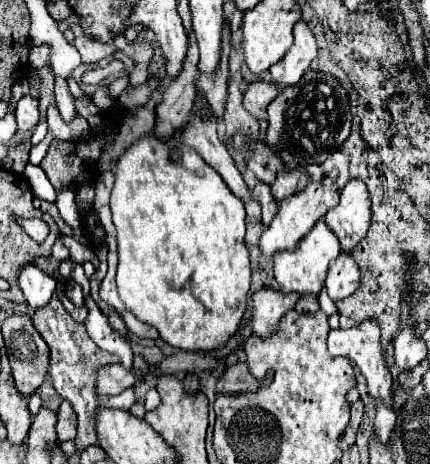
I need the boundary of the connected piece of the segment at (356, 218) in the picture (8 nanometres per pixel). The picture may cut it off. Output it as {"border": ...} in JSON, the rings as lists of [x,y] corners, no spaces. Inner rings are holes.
{"border":[[[349,179],[341,189],[339,205],[327,211],[325,223],[339,237],[343,251],[353,251],[367,235],[371,223],[371,199],[361,179]]]}

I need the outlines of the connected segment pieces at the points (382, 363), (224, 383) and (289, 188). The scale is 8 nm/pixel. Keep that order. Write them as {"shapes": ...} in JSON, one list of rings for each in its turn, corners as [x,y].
{"shapes":[[[[365,319],[361,321],[357,327],[351,327],[351,329],[333,329],[329,333],[329,353],[339,357],[349,357],[351,361],[355,361],[355,365],[359,367],[359,371],[363,373],[363,377],[367,379],[367,389],[369,389],[369,395],[377,399],[377,417],[375,417],[375,435],[381,439],[381,441],[389,441],[391,437],[391,431],[395,427],[395,411],[393,411],[393,405],[391,405],[391,371],[387,367],[387,361],[385,361],[385,355],[383,355],[383,347],[381,347],[381,327],[375,319]]],[[[237,363],[227,367],[225,375],[217,381],[217,391],[223,395],[239,395],[239,393],[255,393],[261,383],[251,375],[247,363]]],[[[285,169],[285,171],[279,171],[275,183],[271,185],[273,197],[277,201],[283,201],[285,197],[289,197],[289,195],[297,193],[301,187],[305,187],[307,181],[309,181],[309,175],[303,169]]]]}

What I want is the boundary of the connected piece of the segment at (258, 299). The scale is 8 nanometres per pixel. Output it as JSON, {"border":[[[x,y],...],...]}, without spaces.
{"border":[[[263,287],[251,297],[251,323],[253,333],[259,337],[267,337],[277,331],[279,319],[289,311],[295,309],[297,303],[295,293],[281,293],[271,287]]]}

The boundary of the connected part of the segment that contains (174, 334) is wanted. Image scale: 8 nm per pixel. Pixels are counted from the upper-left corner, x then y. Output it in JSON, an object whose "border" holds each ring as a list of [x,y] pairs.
{"border":[[[149,133],[131,145],[115,165],[111,213],[119,245],[117,287],[123,303],[137,319],[155,327],[159,337],[175,349],[213,351],[225,345],[237,333],[247,311],[251,265],[243,241],[243,203],[229,187],[225,187],[217,171],[213,171],[201,155],[187,147],[179,137],[163,143]]]}

